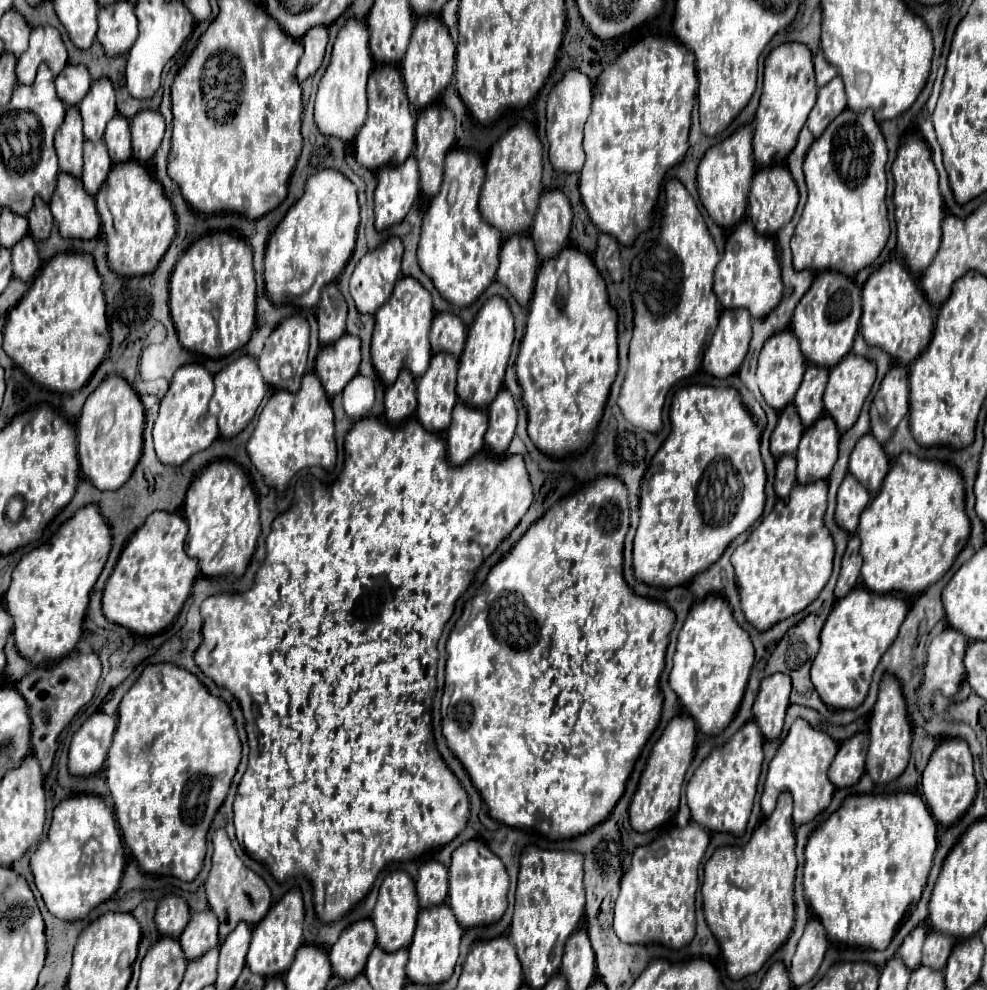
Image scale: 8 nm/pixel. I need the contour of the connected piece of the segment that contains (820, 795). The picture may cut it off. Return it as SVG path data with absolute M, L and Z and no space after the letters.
M796 719L786 739L778 747L774 759L770 761L766 783L764 783L764 793L762 793L764 815L772 813L776 799L782 791L790 791L794 797L794 823L796 825L808 823L820 811L824 811L830 805L832 793L834 793L834 785L828 779L828 767L836 751L838 751L838 743L830 735L812 729L804 719Z

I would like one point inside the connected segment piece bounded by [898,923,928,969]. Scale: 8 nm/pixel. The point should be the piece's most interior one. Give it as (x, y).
(911, 951)

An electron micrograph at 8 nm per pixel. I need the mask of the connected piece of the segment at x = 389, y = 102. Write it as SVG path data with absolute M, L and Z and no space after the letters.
M394 65L376 67L368 79L368 117L356 133L356 161L372 171L388 165L388 161L404 161L414 149L414 121L400 71Z

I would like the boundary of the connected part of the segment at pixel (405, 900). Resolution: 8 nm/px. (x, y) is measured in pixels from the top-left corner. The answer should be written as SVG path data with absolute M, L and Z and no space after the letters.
M406 871L388 873L380 885L378 901L376 901L376 907L372 911L372 921L374 921L376 933L378 933L378 945L382 949L388 949L388 951L408 947L412 941L414 927L416 927L418 911L420 911L420 905L416 901L416 887L414 887L412 877Z

